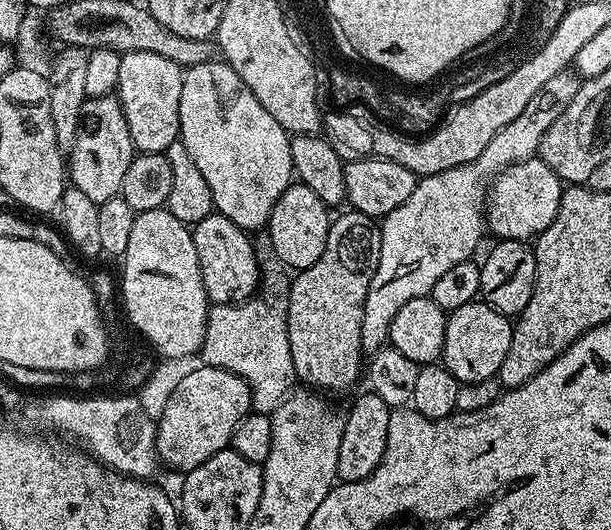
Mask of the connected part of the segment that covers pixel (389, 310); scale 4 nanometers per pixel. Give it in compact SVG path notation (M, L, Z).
M570 70L550 78L541 88L541 93L525 105L525 110L511 124L505 125L489 145L485 145L481 157L466 165L445 169L445 173L422 176L413 193L409 193L409 201L393 209L393 213L382 216L379 264L373 273L373 281L369 281L369 293L363 302L361 341L364 352L374 353L388 342L391 322L393 317L397 317L401 305L430 296L433 285L437 285L437 280L448 269L474 256L483 239L483 231L485 235L489 181L504 174L515 163L536 158L549 125L569 109L579 85L580 80Z

